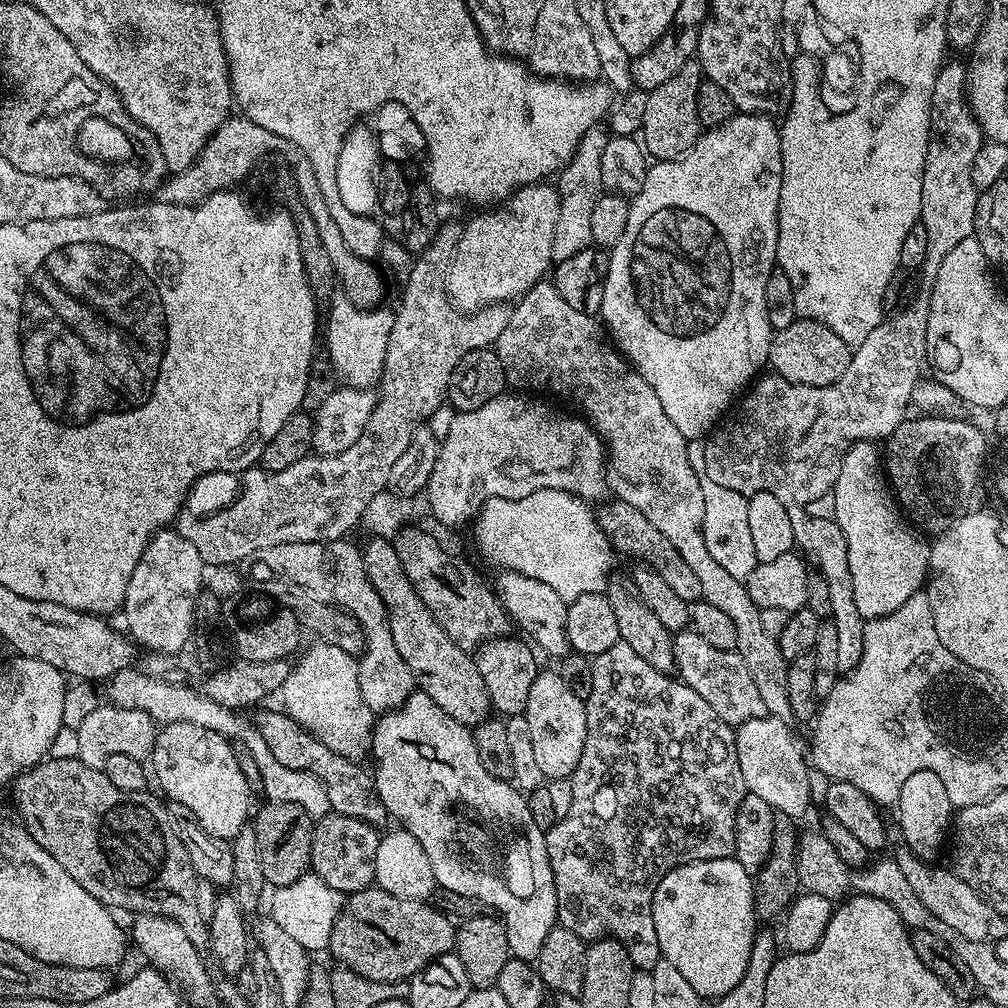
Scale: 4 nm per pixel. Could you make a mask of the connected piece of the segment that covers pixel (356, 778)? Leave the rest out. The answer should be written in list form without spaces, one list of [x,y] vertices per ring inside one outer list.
[[[283,710],[276,712],[257,711],[254,723],[260,729],[262,738],[266,738],[266,746],[274,753],[274,758],[282,762],[282,766],[290,766],[290,770],[313,772],[328,787],[328,797],[335,811],[346,814],[350,818],[365,820],[368,824],[383,826],[389,823],[390,817],[386,806],[376,793],[376,782],[371,771],[368,772],[357,761],[346,758],[330,746],[326,746],[319,738],[313,736],[307,728],[291,720]]]

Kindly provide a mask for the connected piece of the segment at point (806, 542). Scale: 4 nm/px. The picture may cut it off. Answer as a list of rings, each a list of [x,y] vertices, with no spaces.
[[[793,515],[792,525],[796,535],[796,543],[802,549],[809,548],[816,564],[820,567],[819,575],[823,577],[830,590],[830,605],[834,622],[834,630],[838,630],[838,666],[841,673],[847,674],[854,666],[858,666],[858,658],[862,658],[862,638],[865,621],[858,614],[858,605],[854,603],[854,586],[850,582],[850,558],[846,558],[846,538],[836,525],[835,519],[823,520],[820,516]]]

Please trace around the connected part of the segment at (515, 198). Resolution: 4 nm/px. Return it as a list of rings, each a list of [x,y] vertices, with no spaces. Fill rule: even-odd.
[[[548,182],[528,184],[513,192],[507,200],[491,210],[484,210],[468,225],[460,228],[456,253],[448,264],[448,294],[453,304],[462,312],[479,312],[492,304],[512,302],[529,292],[549,275],[554,261],[551,251],[554,243],[555,226],[559,216],[559,194]]]

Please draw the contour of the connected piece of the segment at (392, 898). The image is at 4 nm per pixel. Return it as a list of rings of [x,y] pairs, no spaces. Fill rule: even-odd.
[[[378,887],[363,888],[361,892],[353,892],[344,901],[344,909],[340,911],[340,917],[334,922],[334,930],[330,934],[330,942],[327,946],[327,951],[332,952],[332,956],[336,959],[337,965],[354,970],[358,974],[362,974],[366,978],[370,978],[374,982],[386,982],[387,984],[393,984],[395,980],[408,980],[416,975],[417,972],[421,972],[429,962],[436,960],[439,956],[449,955],[455,949],[456,946],[456,929],[457,925],[453,923],[449,917],[445,916],[439,908],[433,906],[431,903],[423,900],[407,900],[406,898],[398,898],[394,894],[390,894],[386,890],[382,890]]]

